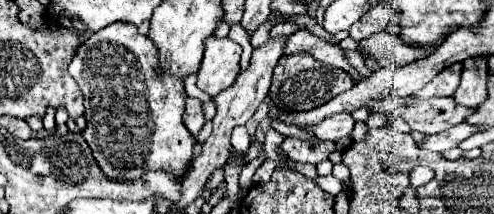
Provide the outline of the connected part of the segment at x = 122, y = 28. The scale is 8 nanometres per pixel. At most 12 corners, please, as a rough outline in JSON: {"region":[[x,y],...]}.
{"region":[[128,22],[68,66],[110,180],[182,178],[186,90]]}

